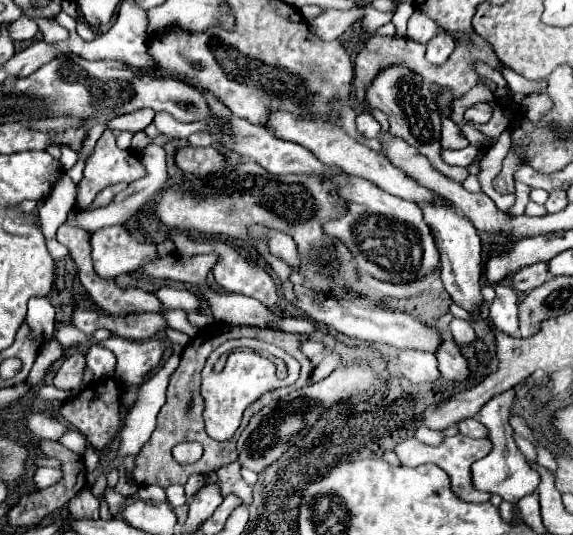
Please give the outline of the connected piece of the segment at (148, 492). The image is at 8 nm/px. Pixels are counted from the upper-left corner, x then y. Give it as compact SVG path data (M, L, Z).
M158 485L141 486L139 487L138 495L146 501L167 502L165 489Z

